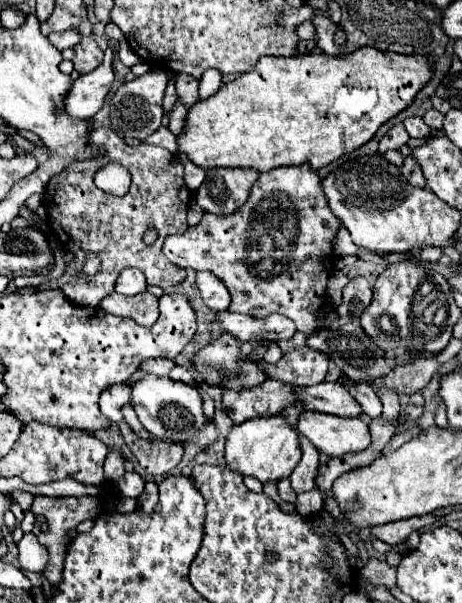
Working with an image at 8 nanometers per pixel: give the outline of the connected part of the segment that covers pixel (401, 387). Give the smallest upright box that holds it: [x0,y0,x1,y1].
[373,354,441,394]

